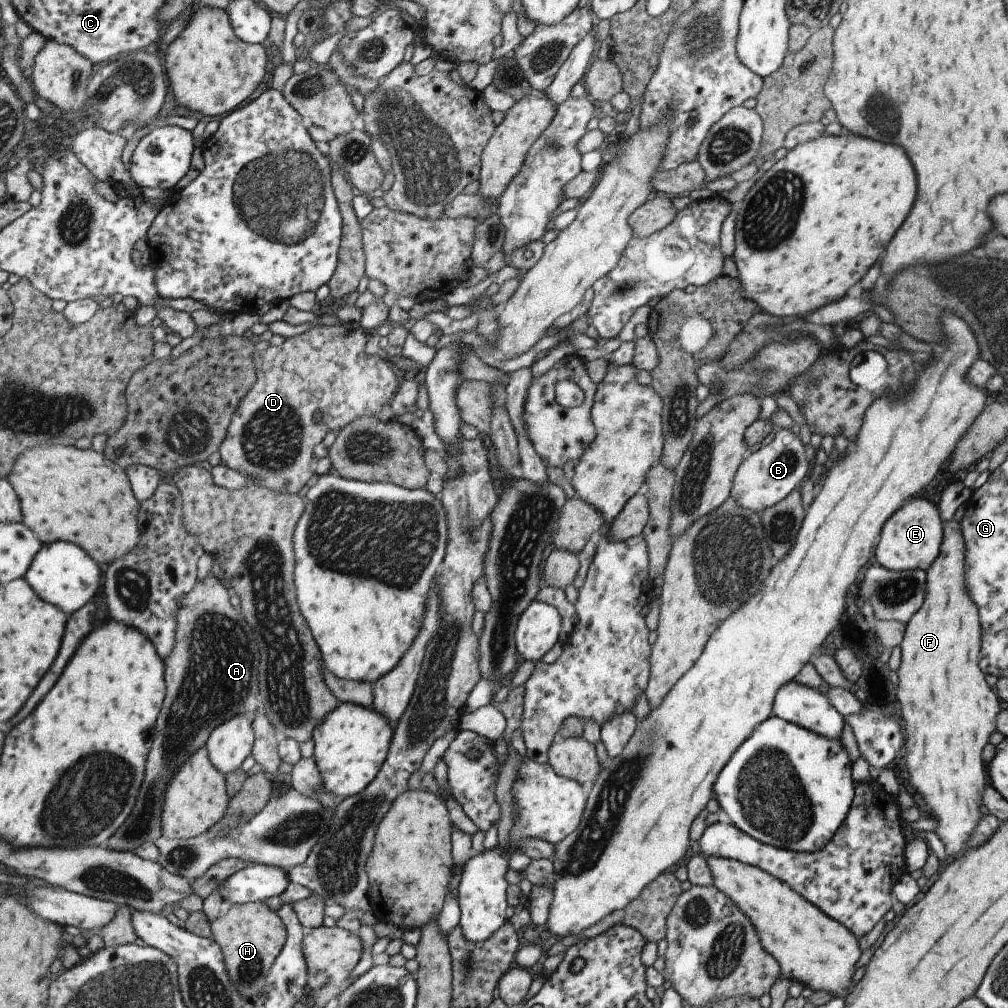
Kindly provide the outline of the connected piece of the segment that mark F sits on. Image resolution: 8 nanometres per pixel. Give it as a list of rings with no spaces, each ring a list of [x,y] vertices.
[[[951,518],[951,520],[947,520],[945,524],[942,526],[942,542],[940,545],[940,550],[939,556],[935,558],[935,561],[929,566],[929,569],[926,571],[927,572],[927,580],[925,580],[925,598],[923,598],[923,606],[919,608],[919,612],[915,612],[911,618],[909,618],[909,622],[905,624],[905,632],[903,632],[903,642],[901,642],[901,662],[899,662],[899,668],[897,668],[897,688],[896,688],[896,700],[899,704],[899,710],[900,710],[900,717],[901,720],[903,720],[903,725],[902,725],[902,737],[903,737],[903,759],[904,759],[904,768],[907,768],[905,770],[906,772],[909,772],[909,782],[913,784],[913,788],[915,788],[915,791],[920,794],[921,798],[925,801],[925,804],[927,804],[927,810],[931,812],[931,816],[935,816],[937,818],[937,828],[933,830],[933,833],[936,836],[939,836],[940,842],[945,846],[945,852],[947,854],[951,854],[951,856],[959,856],[963,850],[965,850],[965,840],[967,840],[967,836],[969,836],[969,832],[973,830],[973,826],[975,826],[975,822],[979,820],[979,796],[981,796],[981,790],[983,790],[983,784],[985,784],[985,778],[987,778],[987,783],[988,783],[988,777],[987,777],[987,772],[986,772],[986,764],[981,760],[981,751],[984,748],[986,744],[989,744],[988,739],[991,733],[995,732],[997,728],[995,728],[995,718],[997,718],[997,714],[999,714],[999,710],[1003,707],[1002,703],[998,700],[998,697],[995,694],[995,691],[993,688],[987,686],[984,680],[984,675],[979,668],[977,668],[977,662],[979,662],[979,642],[981,642],[981,632],[979,632],[979,622],[977,622],[977,613],[975,612],[975,604],[971,602],[971,598],[969,598],[969,594],[965,592],[965,584],[963,584],[963,568],[965,568],[965,544],[963,544],[963,536],[961,536],[961,528],[959,528],[959,524]]]

